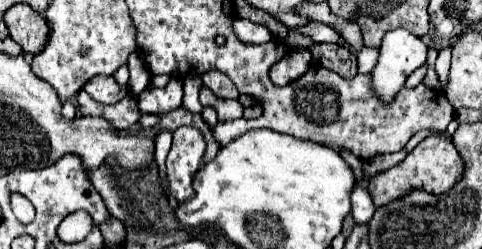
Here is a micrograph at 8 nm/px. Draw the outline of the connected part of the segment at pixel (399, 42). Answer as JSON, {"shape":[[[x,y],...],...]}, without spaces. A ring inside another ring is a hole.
{"shape":[[[391,30],[387,36],[383,36],[381,46],[379,46],[379,60],[375,68],[371,70],[371,92],[373,96],[387,106],[403,88],[405,80],[409,78],[411,72],[415,72],[419,66],[423,66],[427,60],[427,46],[421,42],[421,38],[411,36],[407,30]]]}

